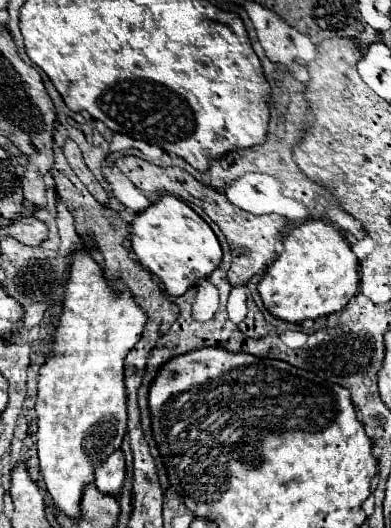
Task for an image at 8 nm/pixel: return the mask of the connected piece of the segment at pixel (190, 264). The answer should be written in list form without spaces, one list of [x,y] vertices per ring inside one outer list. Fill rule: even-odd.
[[[171,194],[161,196],[159,202],[135,216],[131,246],[137,260],[161,278],[167,294],[171,296],[181,296],[193,288],[197,280],[207,278],[223,258],[221,244],[211,226],[183,200]]]

